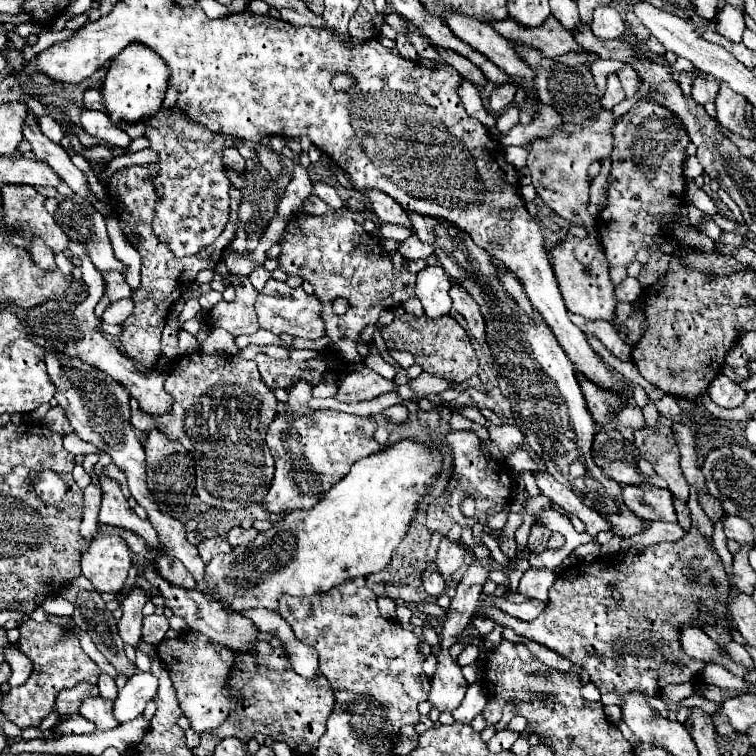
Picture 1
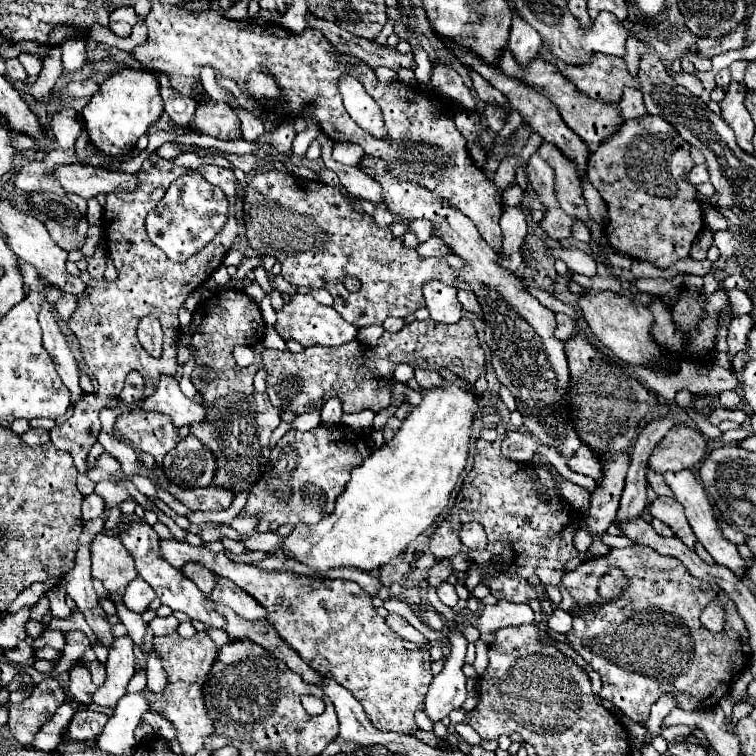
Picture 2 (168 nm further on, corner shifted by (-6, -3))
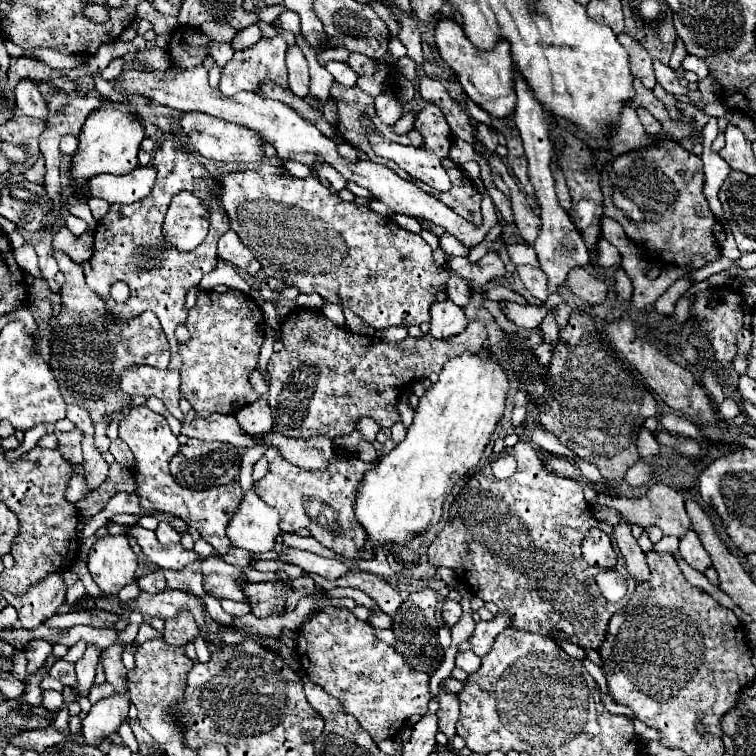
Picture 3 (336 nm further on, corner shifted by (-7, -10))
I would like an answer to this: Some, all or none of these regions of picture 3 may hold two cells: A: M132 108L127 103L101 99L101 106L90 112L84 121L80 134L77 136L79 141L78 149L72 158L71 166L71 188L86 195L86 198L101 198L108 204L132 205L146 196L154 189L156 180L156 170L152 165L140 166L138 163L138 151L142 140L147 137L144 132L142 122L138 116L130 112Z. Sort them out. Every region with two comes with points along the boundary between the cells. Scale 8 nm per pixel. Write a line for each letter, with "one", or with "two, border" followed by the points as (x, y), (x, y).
A: two, border (139, 166), (119, 175), (106, 172), (92, 175), (84, 183), (86, 194)

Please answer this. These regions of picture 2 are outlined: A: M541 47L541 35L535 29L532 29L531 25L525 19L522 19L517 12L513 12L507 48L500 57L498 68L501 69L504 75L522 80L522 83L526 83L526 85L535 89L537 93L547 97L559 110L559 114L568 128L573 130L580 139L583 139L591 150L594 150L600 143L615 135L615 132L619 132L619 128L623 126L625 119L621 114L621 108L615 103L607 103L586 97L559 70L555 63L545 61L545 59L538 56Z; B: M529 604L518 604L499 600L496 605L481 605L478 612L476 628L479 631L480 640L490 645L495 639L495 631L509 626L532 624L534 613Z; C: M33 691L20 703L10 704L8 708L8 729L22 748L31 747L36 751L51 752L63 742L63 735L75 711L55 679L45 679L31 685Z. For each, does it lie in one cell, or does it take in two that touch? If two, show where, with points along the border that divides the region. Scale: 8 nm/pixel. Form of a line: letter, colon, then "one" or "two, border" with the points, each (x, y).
A: two, border (506, 50), (524, 67), (538, 56)
B: one
C: two, border (65, 699), (36, 733), (30, 746)

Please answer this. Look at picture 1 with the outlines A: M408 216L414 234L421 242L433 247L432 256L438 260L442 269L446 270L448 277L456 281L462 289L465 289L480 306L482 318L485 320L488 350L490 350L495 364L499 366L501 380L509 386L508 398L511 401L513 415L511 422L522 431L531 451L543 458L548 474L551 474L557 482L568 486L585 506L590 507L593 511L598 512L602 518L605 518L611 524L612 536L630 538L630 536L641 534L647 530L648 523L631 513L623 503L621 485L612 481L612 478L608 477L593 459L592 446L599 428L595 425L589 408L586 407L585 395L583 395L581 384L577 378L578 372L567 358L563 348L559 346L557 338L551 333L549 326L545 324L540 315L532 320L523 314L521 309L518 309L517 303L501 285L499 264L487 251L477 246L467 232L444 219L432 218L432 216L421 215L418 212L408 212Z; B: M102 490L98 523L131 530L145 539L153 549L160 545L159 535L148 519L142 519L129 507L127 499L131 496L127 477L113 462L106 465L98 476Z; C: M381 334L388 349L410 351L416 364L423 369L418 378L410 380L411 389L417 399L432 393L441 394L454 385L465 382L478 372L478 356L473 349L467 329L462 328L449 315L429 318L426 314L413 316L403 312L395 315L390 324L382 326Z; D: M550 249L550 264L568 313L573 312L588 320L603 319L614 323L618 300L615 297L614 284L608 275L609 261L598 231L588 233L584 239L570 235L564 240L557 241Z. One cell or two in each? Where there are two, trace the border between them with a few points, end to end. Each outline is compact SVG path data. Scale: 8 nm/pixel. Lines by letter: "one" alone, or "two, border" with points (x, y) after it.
A: one
B: two, border (102, 471), (119, 484), (122, 493), (127, 498)
C: two, border (423, 371), (447, 377), (456, 383)
D: one

